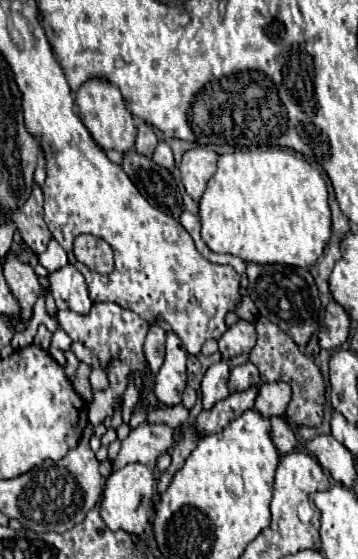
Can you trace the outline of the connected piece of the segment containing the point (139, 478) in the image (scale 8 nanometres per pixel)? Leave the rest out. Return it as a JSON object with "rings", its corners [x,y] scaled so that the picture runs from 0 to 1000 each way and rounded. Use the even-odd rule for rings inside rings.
{"rings":[[[360,830],[338,841],[321,841],[293,859],[293,880],[288,880],[288,902],[282,902],[282,927],[310,948],[349,948],[372,955],[405,952],[416,941],[416,916],[422,916],[422,891],[427,884],[427,844],[399,830]]]}

